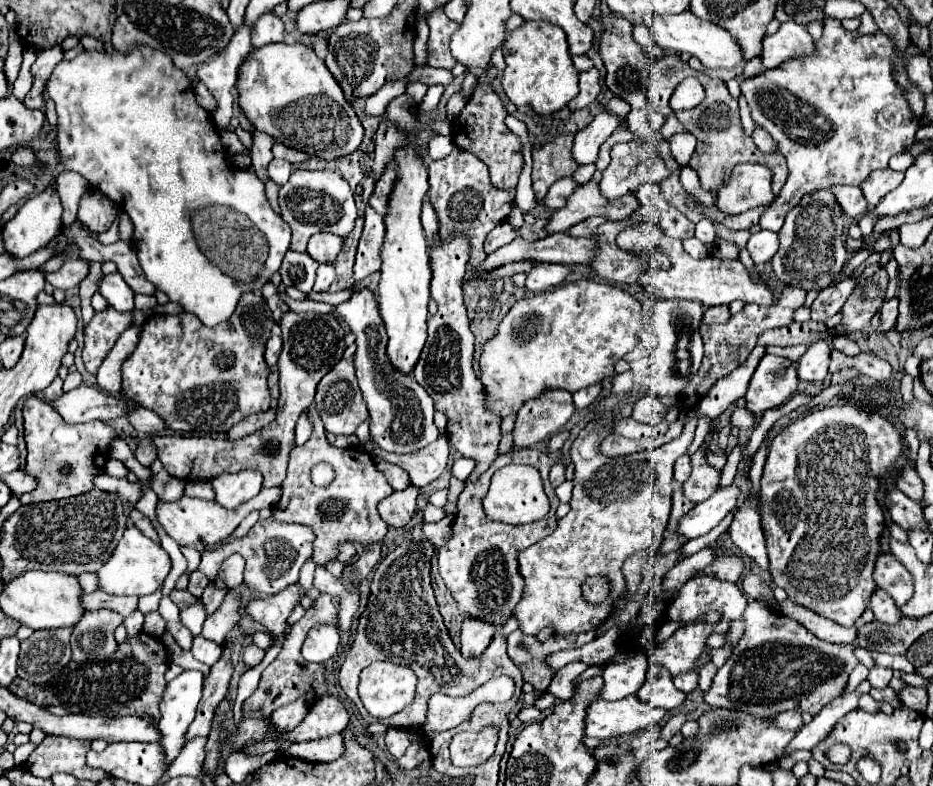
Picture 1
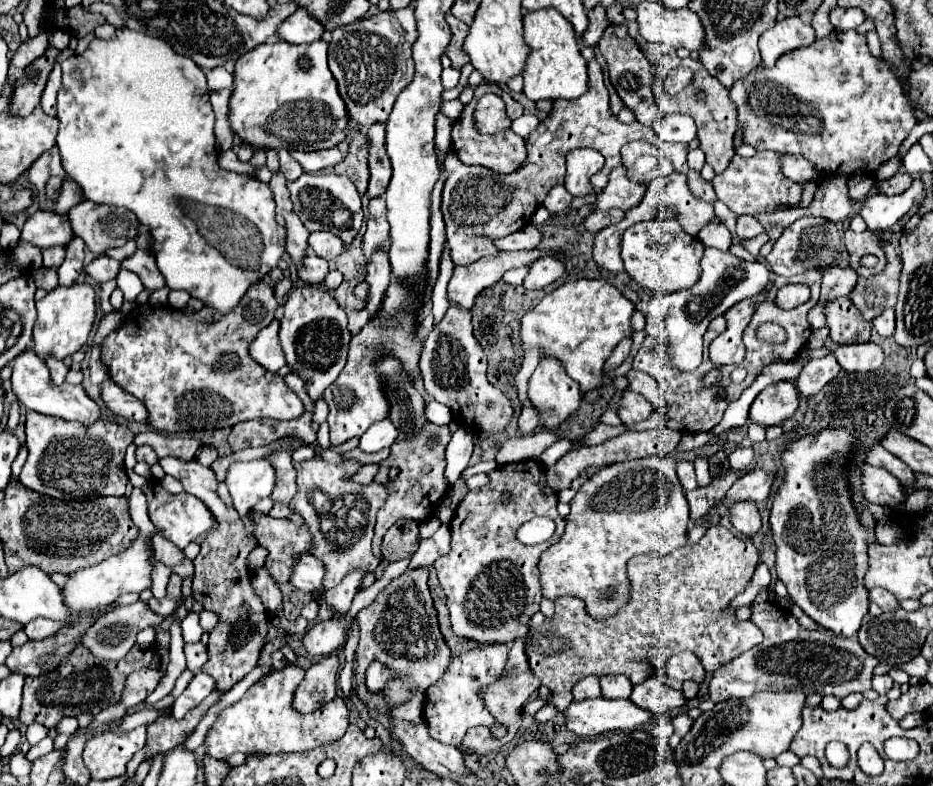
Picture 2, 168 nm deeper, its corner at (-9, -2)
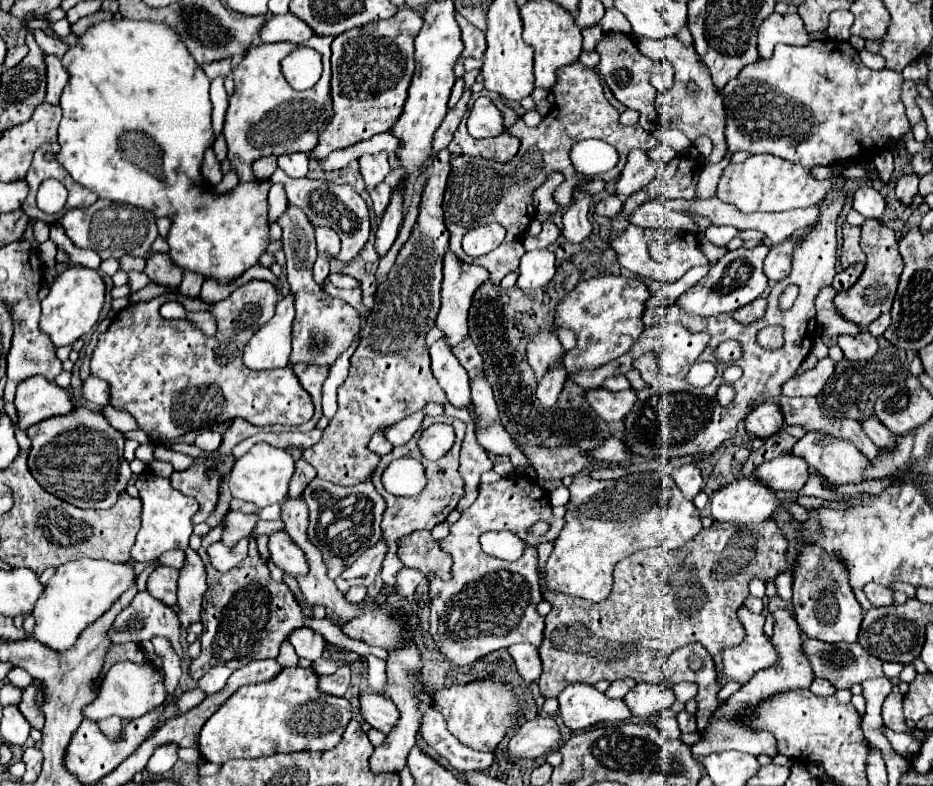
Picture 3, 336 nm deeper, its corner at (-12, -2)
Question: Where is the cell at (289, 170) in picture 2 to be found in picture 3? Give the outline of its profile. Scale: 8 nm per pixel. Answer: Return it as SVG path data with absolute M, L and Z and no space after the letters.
M291 153L279 157L279 169L283 169L289 177L305 177L307 175L307 155L305 153Z

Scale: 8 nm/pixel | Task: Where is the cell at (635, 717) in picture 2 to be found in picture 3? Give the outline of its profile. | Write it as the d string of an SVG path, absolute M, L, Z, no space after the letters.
M585 683L567 685L557 701L561 719L571 731L587 731L595 723L625 721L633 715L623 699L609 699Z

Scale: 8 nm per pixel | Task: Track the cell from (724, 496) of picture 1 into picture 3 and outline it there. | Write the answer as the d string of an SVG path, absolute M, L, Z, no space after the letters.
M789 453L789 455L781 455L777 459L761 463L751 473L751 477L761 481L761 485L773 493L799 491L809 477L809 467L805 465L805 461Z

